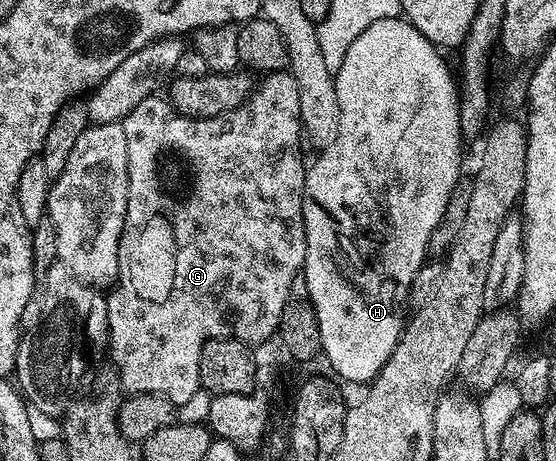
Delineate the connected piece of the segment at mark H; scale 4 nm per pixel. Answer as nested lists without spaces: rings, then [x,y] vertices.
[[[403,17],[387,18],[366,28],[350,49],[346,51],[346,60],[342,60],[342,68],[334,71],[336,95],[338,96],[338,132],[331,142],[319,151],[316,159],[311,159],[304,176],[304,231],[306,232],[306,260],[302,271],[302,286],[308,289],[307,301],[318,316],[318,332],[320,333],[320,349],[323,357],[328,357],[332,365],[331,373],[337,379],[348,382],[371,383],[380,375],[380,369],[390,360],[394,348],[406,325],[404,302],[409,301],[412,289],[412,278],[420,271],[429,257],[428,245],[434,228],[438,228],[438,220],[442,220],[442,212],[446,212],[446,200],[450,200],[450,192],[454,192],[454,184],[462,176],[460,170],[460,91],[454,70],[444,63],[441,51],[418,28],[414,28]]]

